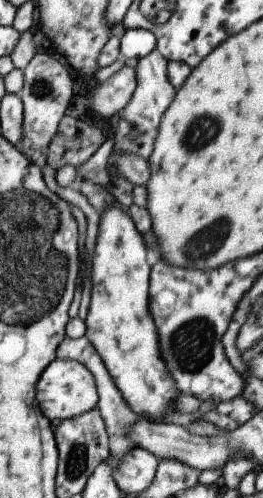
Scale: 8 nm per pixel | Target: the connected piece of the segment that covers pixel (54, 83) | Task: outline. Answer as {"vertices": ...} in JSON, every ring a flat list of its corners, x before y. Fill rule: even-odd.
{"vertices":[[40,53,32,57,32,61,23,69,24,83,19,96,23,103,24,123,22,131,24,131,24,139,19,149,30,160,30,163,38,165,42,168,47,163,48,145,56,131,62,117,70,105,70,99,74,95,74,79,70,75,68,65,62,65,58,59,48,53]]}

